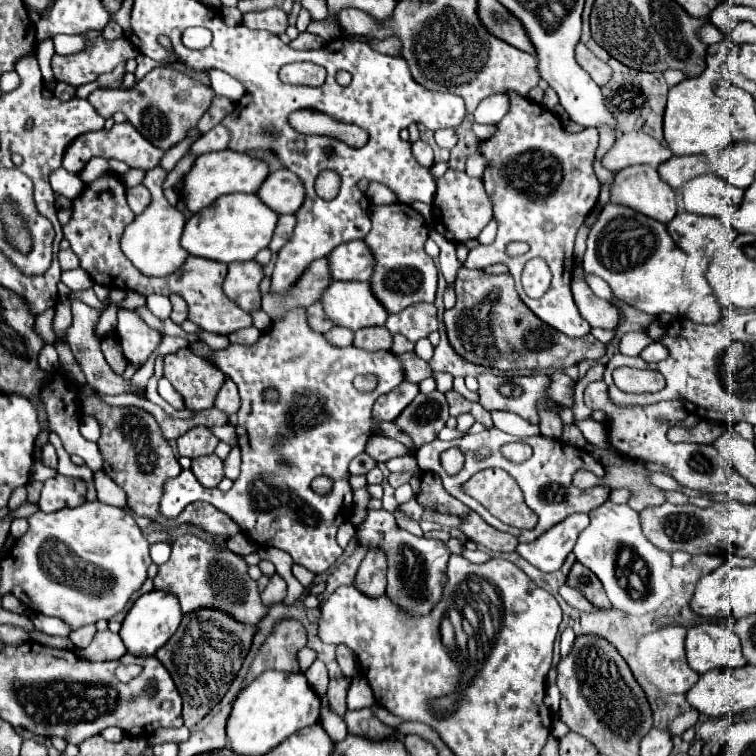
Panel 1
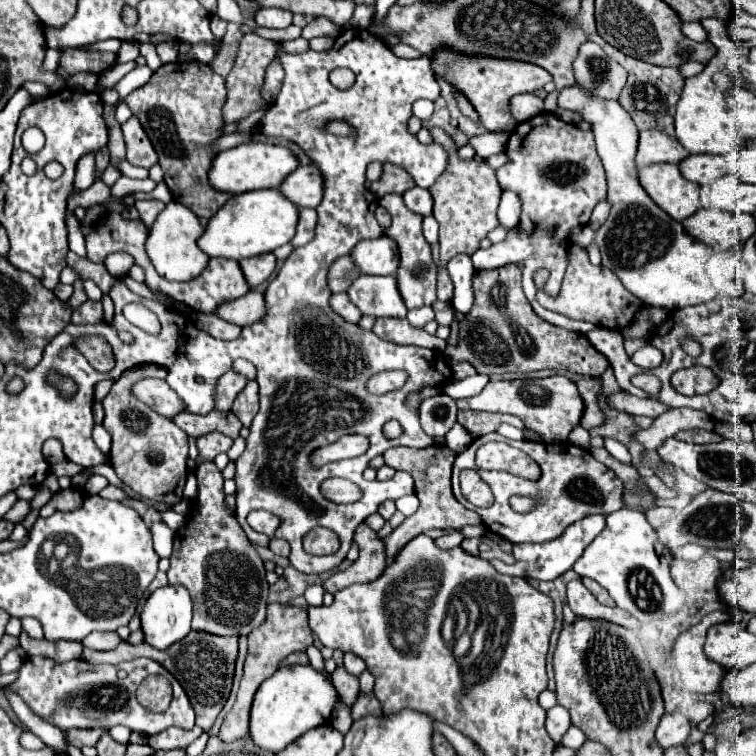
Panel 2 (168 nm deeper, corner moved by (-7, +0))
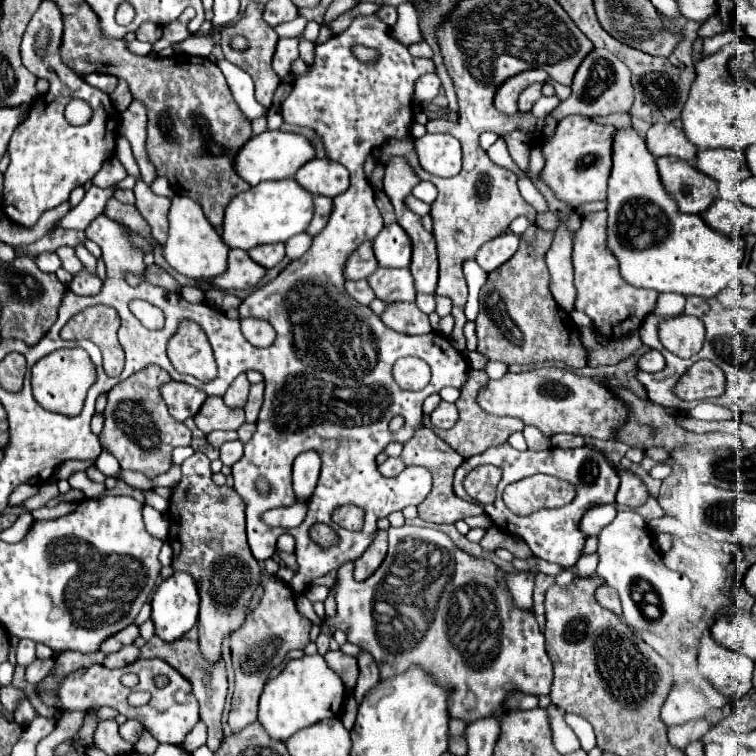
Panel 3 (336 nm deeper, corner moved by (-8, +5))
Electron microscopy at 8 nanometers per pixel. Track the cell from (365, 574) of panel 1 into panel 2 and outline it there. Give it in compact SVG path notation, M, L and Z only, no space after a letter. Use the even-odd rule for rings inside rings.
M432 444L428 448L416 450L416 448L390 448L384 454L384 460L388 466L392 466L394 470L406 470L412 474L414 484L416 484L416 496L420 500L420 508L416 514L412 514L410 518L404 520L402 526L398 526L384 542L386 542L386 554L388 554L388 562L394 560L394 554L398 554L398 550L410 542L410 538L432 530L432 528L454 528L460 530L466 524L482 524L482 520L478 518L476 512L464 508L452 494L452 484L450 484L450 476L452 476L452 464L454 464L456 452L452 452L446 444Z

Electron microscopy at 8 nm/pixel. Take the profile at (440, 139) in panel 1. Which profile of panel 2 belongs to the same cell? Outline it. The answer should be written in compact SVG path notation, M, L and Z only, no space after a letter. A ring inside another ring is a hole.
M486 132L484 134L472 137L470 145L476 150L476 154L483 159L488 159L498 152L506 150L506 142L508 142L508 134Z

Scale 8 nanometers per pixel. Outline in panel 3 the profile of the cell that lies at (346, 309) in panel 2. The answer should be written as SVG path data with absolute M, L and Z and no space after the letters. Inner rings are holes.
M361 279L361 281L347 281L347 283L345 283L345 291L347 291L357 303L361 303L361 305L369 305L369 303L375 299L375 295L373 295L373 291L371 291L371 287L367 285L365 279Z

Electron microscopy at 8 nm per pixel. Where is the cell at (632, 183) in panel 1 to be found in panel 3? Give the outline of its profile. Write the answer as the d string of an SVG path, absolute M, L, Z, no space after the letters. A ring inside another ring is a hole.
M659 157L657 169L665 191L677 201L681 213L703 213L717 197L715 181L695 171L689 161L679 157Z

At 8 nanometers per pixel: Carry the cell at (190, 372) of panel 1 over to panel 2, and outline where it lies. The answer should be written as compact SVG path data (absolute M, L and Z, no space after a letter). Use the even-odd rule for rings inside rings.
M230 370L228 374L224 374L216 386L216 410L228 412L232 408L232 402L236 400L236 396L244 390L246 386L246 376Z

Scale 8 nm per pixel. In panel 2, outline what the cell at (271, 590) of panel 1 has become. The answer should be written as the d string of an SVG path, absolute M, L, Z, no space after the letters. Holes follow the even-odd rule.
M276 602L268 604L268 614L266 614L264 624L254 628L248 634L248 656L246 656L246 662L244 662L244 674L242 674L242 680L240 680L236 704L228 712L228 716L222 722L222 728L220 728L222 740L230 742L230 740L238 740L238 738L248 734L250 706L252 706L252 700L254 700L258 686L278 670L280 660L284 660L292 652L304 652L312 644L312 640L314 638L312 638L310 626L308 626L306 610L302 610L298 606L290 606L290 604L276 604Z

